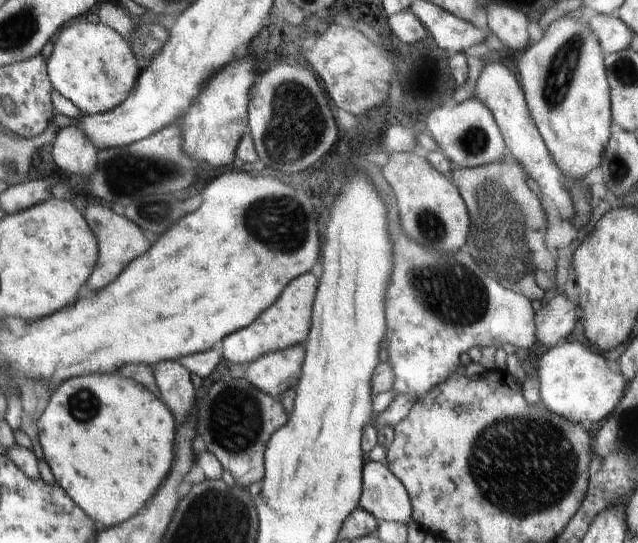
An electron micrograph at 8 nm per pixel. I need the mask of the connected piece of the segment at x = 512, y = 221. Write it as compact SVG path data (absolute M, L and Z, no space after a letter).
M504 156L501 160L486 164L479 165L475 168L458 168L455 167L451 173L451 181L459 188L459 192L463 196L463 200L467 204L467 209L470 211L470 231L468 232L467 243L463 245L462 249L465 252L471 254L471 256L477 261L477 264L483 269L483 272L487 274L489 278L494 278L500 285L505 287L511 287L517 289L520 293L524 293L526 297L538 299L538 301L544 301L544 297L548 297L549 285L546 280L546 268L556 269L558 273L558 267L560 267L560 259L556 259L548 247L546 247L546 231L548 231L549 215L546 213L545 197L540 193L536 193L536 189L532 189L532 176L528 173L528 170L523 168L523 165L514 156Z

